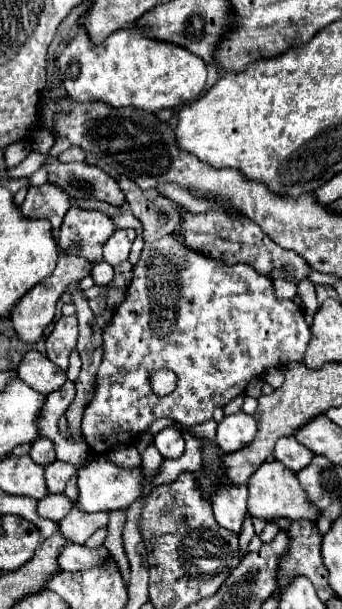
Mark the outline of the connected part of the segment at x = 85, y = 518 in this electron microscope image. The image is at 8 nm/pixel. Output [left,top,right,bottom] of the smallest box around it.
[59,509,109,543]

